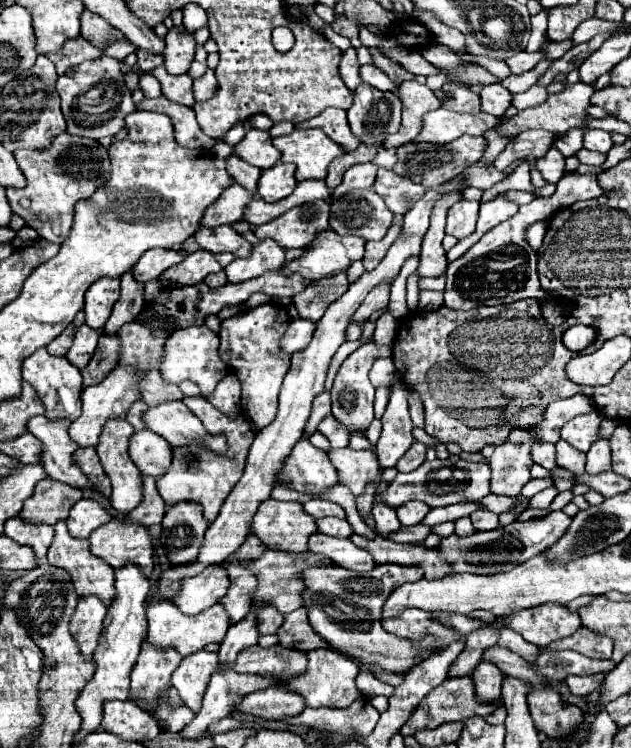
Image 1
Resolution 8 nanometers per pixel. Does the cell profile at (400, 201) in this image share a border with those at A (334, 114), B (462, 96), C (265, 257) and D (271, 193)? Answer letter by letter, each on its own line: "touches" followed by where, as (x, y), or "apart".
A: apart
B: apart
C: apart
D: apart

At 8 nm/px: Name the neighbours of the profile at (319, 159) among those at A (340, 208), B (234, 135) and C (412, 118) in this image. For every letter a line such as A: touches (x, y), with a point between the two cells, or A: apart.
A: apart
B: apart
C: apart

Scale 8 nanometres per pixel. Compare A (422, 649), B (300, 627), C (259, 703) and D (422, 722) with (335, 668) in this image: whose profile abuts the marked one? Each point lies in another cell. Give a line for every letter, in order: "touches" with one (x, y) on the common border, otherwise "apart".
A: touches (344, 655)
B: touches (318, 648)
C: touches (298, 692)
D: apart

